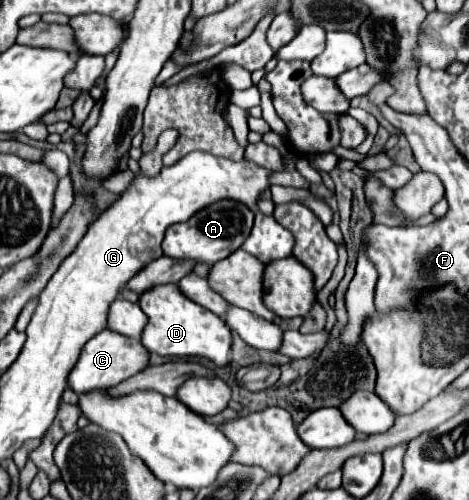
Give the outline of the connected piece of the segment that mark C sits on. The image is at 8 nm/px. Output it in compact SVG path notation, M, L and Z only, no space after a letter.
M104 329L96 333L82 349L80 361L74 365L74 369L68 375L68 387L72 387L78 395L92 391L92 389L110 389L112 385L118 385L120 381L140 373L148 367L150 353L144 349L144 345L132 337L124 337L120 333L112 333L110 329Z

